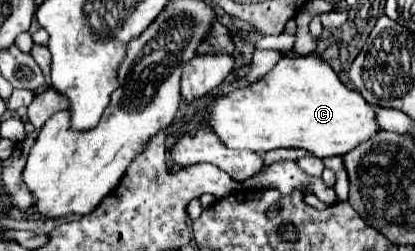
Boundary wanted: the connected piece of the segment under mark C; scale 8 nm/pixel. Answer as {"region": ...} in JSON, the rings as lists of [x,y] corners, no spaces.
{"region":[[[309,54],[307,58],[281,58],[263,80],[227,96],[211,96],[209,102],[211,112],[205,114],[205,120],[227,148],[247,148],[259,154],[275,148],[303,148],[317,158],[345,156],[381,130],[375,120],[375,108],[367,104],[359,92],[349,90],[335,70],[317,54]]]}

